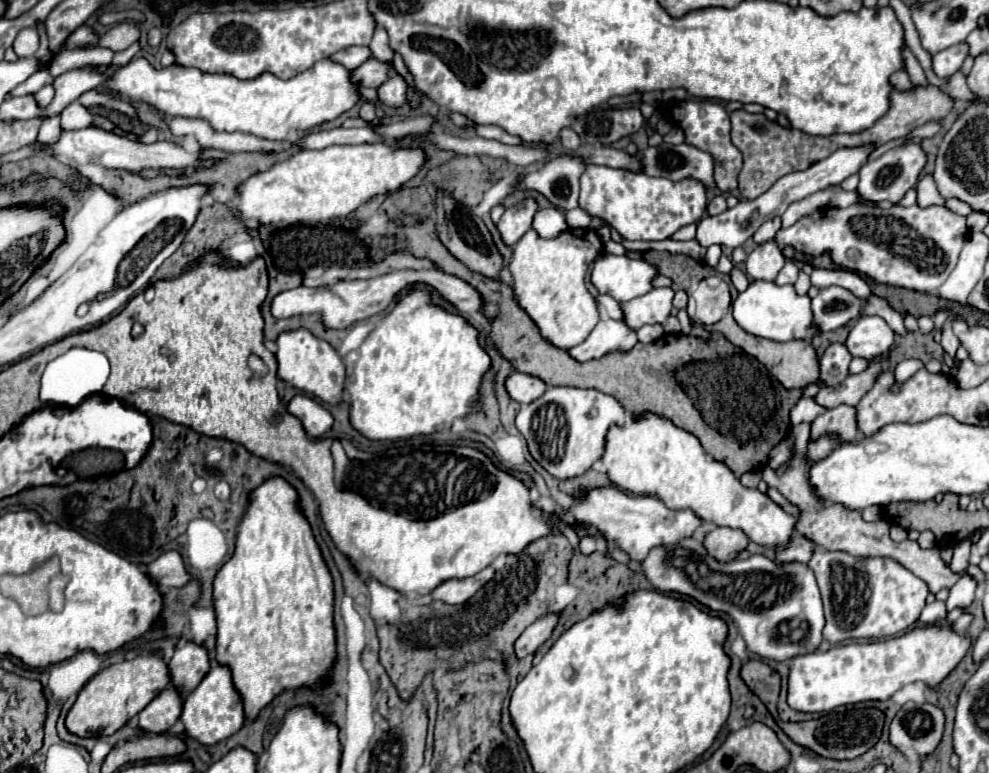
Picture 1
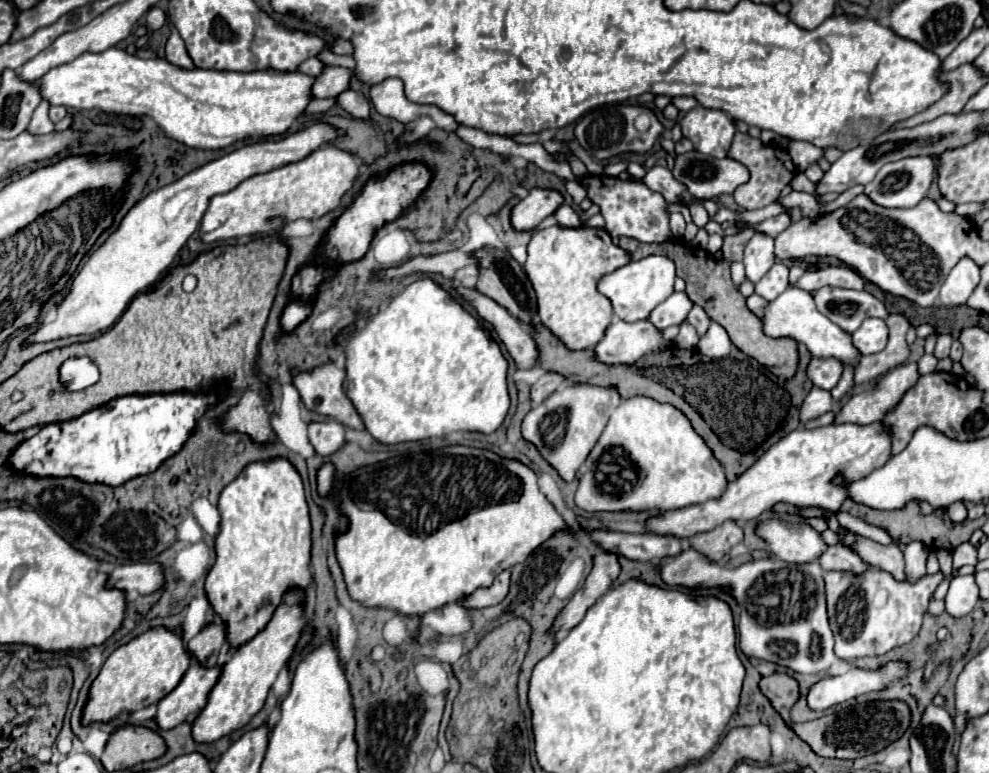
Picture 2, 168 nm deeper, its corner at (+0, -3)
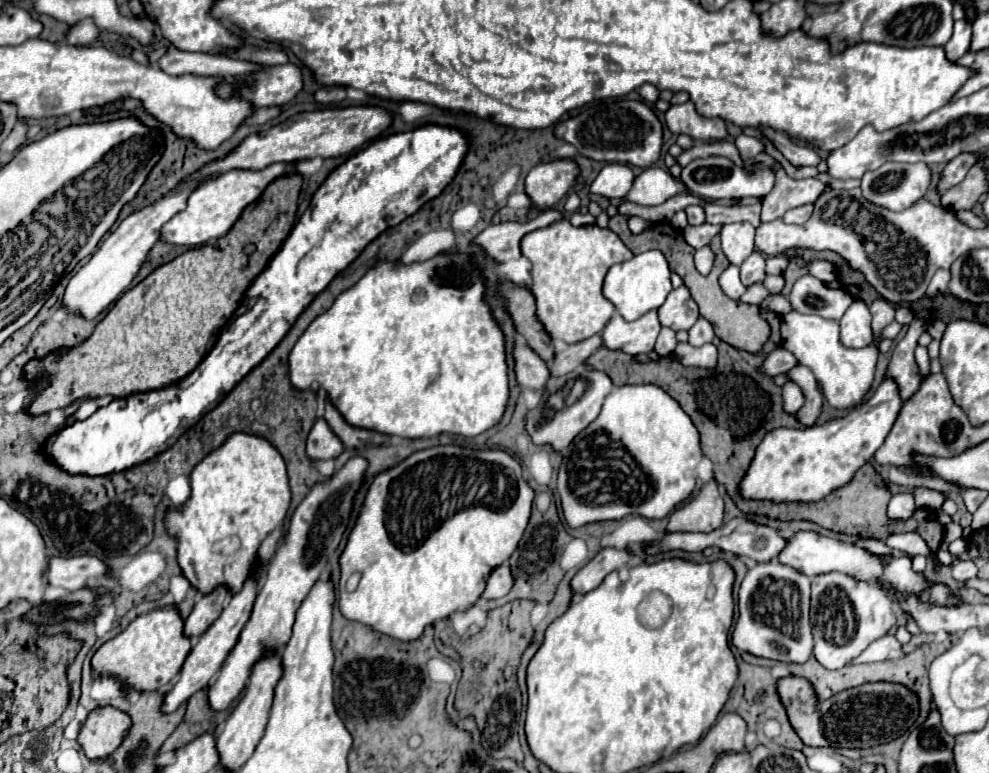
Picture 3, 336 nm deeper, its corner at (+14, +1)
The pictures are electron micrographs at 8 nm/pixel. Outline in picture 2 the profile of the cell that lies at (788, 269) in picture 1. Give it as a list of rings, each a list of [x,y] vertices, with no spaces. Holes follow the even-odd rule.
[[[774,263],[770,271],[754,285],[756,295],[772,301],[788,287],[788,267],[784,263]]]

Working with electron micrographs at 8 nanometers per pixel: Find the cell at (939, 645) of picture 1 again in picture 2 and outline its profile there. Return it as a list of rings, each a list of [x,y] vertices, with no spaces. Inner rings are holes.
[[[892,661],[872,673],[862,671],[862,669],[852,669],[842,675],[824,677],[822,681],[812,685],[812,689],[808,693],[808,705],[810,705],[810,709],[822,711],[832,705],[844,703],[846,699],[852,699],[856,695],[884,689],[892,679],[900,679],[906,673],[908,673],[906,663]]]

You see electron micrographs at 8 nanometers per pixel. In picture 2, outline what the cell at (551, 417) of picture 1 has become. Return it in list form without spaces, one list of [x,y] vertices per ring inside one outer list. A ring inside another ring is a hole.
[[[568,381],[554,395],[550,395],[544,401],[544,405],[534,407],[524,417],[522,435],[526,441],[538,447],[542,457],[562,475],[564,481],[572,481],[578,467],[586,461],[588,453],[592,451],[594,443],[604,431],[612,407],[616,407],[618,403],[620,395],[618,389],[612,385],[598,387],[598,385]]]

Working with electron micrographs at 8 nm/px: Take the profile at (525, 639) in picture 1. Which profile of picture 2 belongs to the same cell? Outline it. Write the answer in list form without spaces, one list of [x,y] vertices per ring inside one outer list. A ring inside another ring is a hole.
[[[600,551],[594,557],[594,567],[590,571],[590,575],[586,577],[584,585],[576,591],[576,595],[570,599],[570,603],[564,607],[564,611],[556,617],[556,623],[552,627],[552,631],[558,629],[572,629],[576,627],[584,613],[604,595],[610,591],[612,583],[618,579],[620,575],[620,563],[618,563],[618,555],[608,553],[608,551]]]

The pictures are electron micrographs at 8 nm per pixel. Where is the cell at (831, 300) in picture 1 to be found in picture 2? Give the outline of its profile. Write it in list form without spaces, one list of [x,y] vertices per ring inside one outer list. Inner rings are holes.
[[[820,287],[812,293],[812,297],[818,311],[848,333],[854,333],[860,327],[860,323],[868,317],[888,317],[884,305],[868,291]]]

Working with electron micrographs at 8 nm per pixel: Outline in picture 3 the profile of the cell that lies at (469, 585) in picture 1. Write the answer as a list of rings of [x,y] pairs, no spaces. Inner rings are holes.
[[[502,563],[500,567],[496,567],[488,579],[488,585],[482,593],[484,599],[498,599],[504,597],[508,591],[512,589],[512,575],[510,575],[510,567],[508,563]]]

